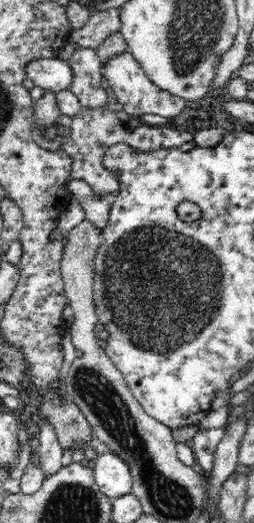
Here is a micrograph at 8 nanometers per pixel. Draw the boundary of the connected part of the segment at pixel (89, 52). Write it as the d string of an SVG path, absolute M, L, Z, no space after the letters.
M79 48L69 58L69 64L73 73L70 90L79 99L81 107L114 112L108 108L114 98L108 89L102 88L100 68L103 65L96 50Z

